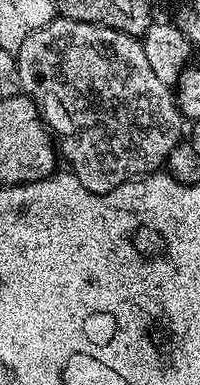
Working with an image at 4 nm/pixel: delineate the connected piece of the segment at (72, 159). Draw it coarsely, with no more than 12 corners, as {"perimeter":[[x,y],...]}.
{"perimeter":[[56,16],[18,84],[61,161],[107,194],[183,137],[131,34]]}

